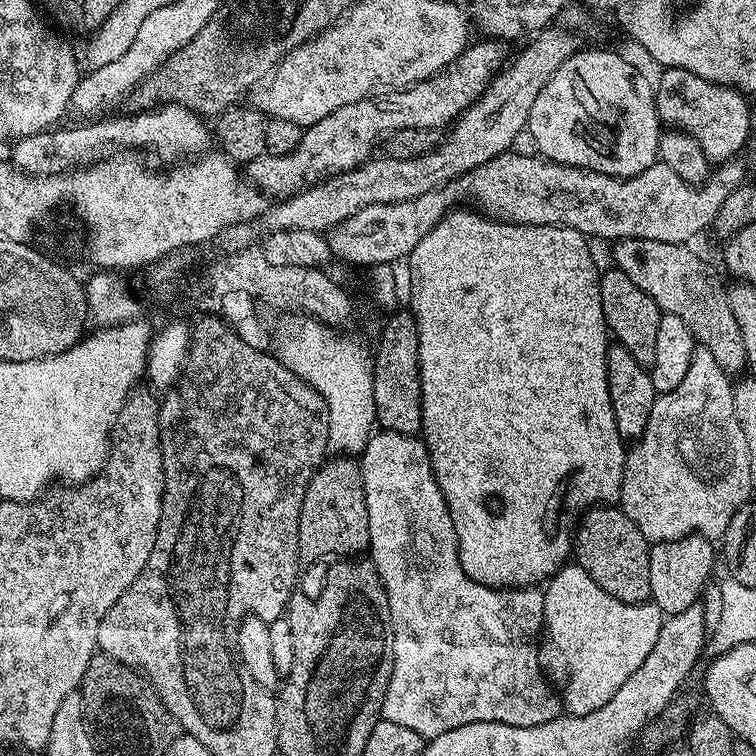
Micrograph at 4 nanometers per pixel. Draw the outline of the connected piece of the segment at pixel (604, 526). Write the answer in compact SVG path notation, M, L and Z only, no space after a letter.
M597 506L588 509L574 532L574 560L606 594L618 602L642 604L651 601L650 594L650 542L630 522L623 510L616 506Z

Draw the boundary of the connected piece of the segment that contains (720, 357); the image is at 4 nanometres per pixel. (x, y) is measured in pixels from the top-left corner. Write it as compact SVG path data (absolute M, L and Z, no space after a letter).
M618 240L613 248L616 248L612 252L615 267L620 268L638 290L650 294L661 313L669 312L682 318L682 322L690 326L697 345L708 350L724 372L745 371L746 345L742 342L742 330L738 330L738 318L734 318L734 310L730 310L725 285L720 285L704 269L691 247L653 240Z

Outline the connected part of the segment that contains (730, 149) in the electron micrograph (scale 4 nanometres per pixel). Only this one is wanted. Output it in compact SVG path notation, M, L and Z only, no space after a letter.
M664 68L661 73L660 81L657 79L654 84L656 114L661 121L669 129L679 129L698 142L705 158L713 165L737 159L752 128L752 120L748 117L749 101L744 93L711 84L685 68Z

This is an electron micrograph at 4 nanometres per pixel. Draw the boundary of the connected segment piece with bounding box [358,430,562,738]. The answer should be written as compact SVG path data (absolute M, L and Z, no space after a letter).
M373 431L372 437L368 439L368 445L363 452L359 453L358 463L360 481L364 487L364 497L366 498L368 525L370 526L367 551L370 553L372 564L380 576L380 585L383 586L388 599L388 619L392 625L392 673L390 682L386 686L384 701L380 707L381 717L390 722L396 722L398 726L406 726L407 729L414 730L419 736L425 738L446 734L446 730L454 730L474 722L494 722L506 726L529 728L538 726L542 722L557 720L562 715L560 698L540 668L540 642L544 626L543 591L536 586L511 590L487 588L485 584L471 580L462 570L452 519L448 513L444 496L436 485L436 478L432 475L432 458L423 439L416 436L402 436L397 432Z

